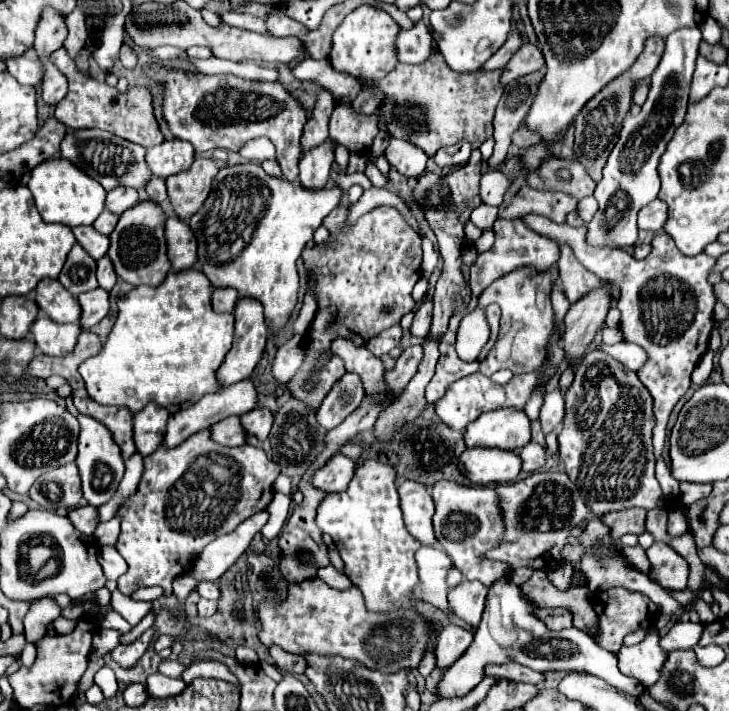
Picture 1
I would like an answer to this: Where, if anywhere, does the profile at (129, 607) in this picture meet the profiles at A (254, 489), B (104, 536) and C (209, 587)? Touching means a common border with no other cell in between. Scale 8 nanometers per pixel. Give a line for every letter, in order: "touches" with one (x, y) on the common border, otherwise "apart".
A: touches (122, 593)
B: apart
C: apart

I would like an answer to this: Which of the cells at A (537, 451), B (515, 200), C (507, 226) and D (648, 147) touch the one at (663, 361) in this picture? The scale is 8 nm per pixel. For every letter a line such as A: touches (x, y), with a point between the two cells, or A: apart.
A: apart
B: touches (544, 216)
C: touches (537, 233)
D: touches (598, 246)

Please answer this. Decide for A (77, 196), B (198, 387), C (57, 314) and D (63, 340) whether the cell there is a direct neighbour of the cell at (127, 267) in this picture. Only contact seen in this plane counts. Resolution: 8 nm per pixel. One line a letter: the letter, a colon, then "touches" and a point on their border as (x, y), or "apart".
A: apart
B: touches (152, 285)
C: apart
D: apart

